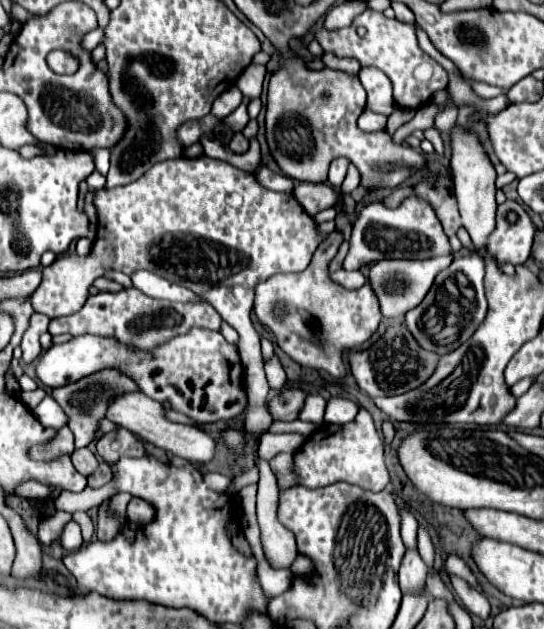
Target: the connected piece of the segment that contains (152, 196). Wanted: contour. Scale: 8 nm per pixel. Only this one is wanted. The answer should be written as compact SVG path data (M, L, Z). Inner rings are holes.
M181 156L159 162L127 186L99 190L95 208L99 224L91 252L87 256L57 256L51 266L43 268L41 284L31 296L33 310L49 318L69 316L83 306L93 280L109 272L131 276L135 270L149 270L203 296L221 318L239 332L239 354L245 366L249 394L245 430L251 436L253 458L259 470L257 518L261 544L271 568L291 568L297 556L295 538L277 520L277 478L269 462L257 454L259 440L273 424L273 418L265 406L269 384L263 372L259 334L251 324L251 308L255 286L261 280L279 272L305 270L311 262L311 254L327 234L315 232L317 224L299 206L293 194L267 190L255 176L207 156ZM195 238L203 238L199 242L213 242L213 246L195 244Z

